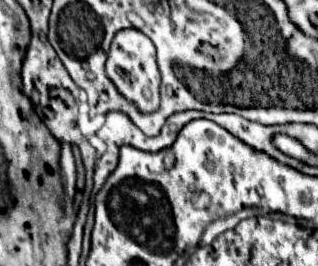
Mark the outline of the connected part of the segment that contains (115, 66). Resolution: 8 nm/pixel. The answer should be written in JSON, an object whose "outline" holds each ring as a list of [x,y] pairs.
{"outline":[[[127,28],[115,34],[111,42],[111,50],[107,52],[105,72],[107,72],[107,78],[119,90],[119,94],[125,96],[129,102],[133,102],[139,108],[139,112],[155,112],[159,108],[161,74],[155,62],[155,46],[143,32],[135,28]]]}

